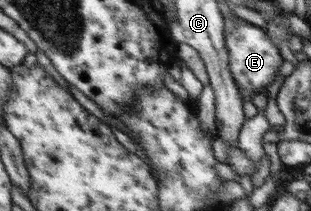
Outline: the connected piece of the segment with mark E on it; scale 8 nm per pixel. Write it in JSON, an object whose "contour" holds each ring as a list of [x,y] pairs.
{"contour":[[[226,19],[224,25],[226,37],[226,49],[230,57],[230,75],[236,81],[242,99],[250,97],[256,91],[264,91],[276,73],[276,69],[282,65],[282,57],[276,51],[270,35],[266,35],[260,27],[247,23],[243,19]]]}

